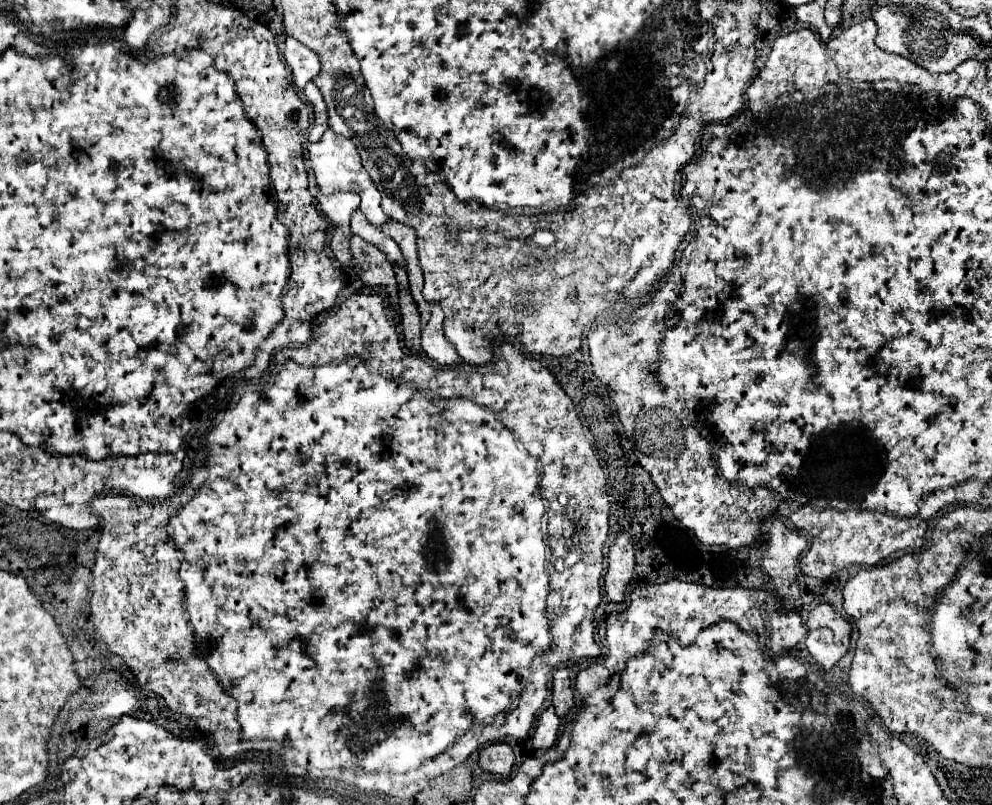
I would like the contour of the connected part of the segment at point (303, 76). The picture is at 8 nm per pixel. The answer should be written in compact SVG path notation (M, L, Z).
M292 37L286 39L284 57L286 57L288 67L292 69L294 85L296 85L298 89L304 89L304 85L306 85L308 81L312 81L312 79L320 73L318 55L312 53L310 49L306 49L302 43L294 41Z

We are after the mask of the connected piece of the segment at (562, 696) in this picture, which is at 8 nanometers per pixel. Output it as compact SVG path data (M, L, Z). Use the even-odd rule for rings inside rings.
M564 667L554 671L552 705L554 705L556 713L558 713L558 717L564 717L570 711L570 707L574 705L574 695L572 695L572 685L570 685L570 673Z

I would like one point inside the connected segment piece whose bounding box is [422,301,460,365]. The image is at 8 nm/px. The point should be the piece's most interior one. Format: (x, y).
(435, 346)

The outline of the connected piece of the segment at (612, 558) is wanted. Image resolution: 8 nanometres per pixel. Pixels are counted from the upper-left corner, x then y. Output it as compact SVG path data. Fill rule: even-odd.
M620 533L608 551L608 571L604 575L604 589L608 601L622 603L626 585L634 569L634 547L626 533Z

